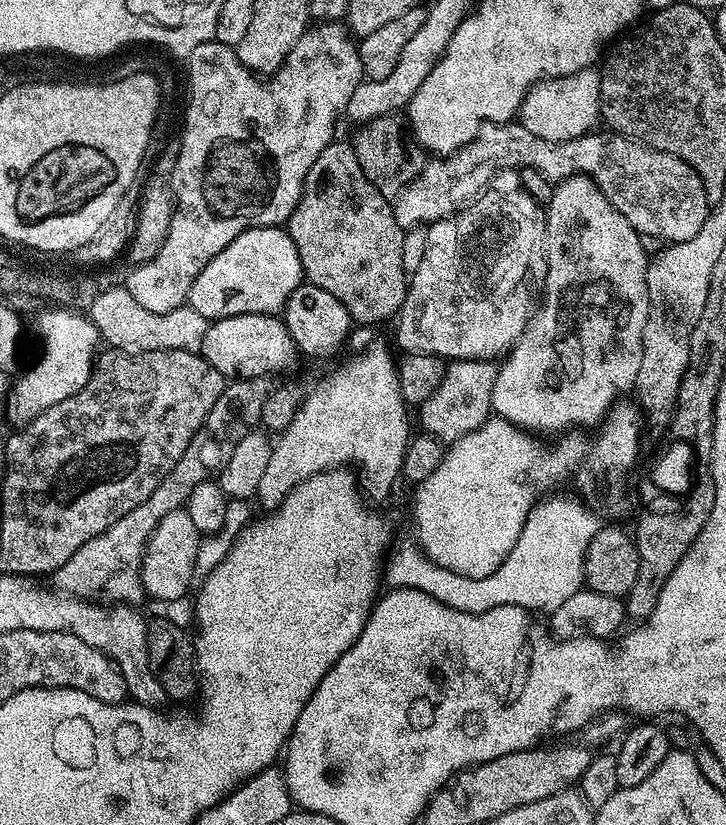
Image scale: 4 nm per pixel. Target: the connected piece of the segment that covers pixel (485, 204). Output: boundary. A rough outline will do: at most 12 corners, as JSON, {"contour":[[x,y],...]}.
{"contour":[[514,168],[427,225],[405,353],[499,361],[534,311],[546,212]]}

